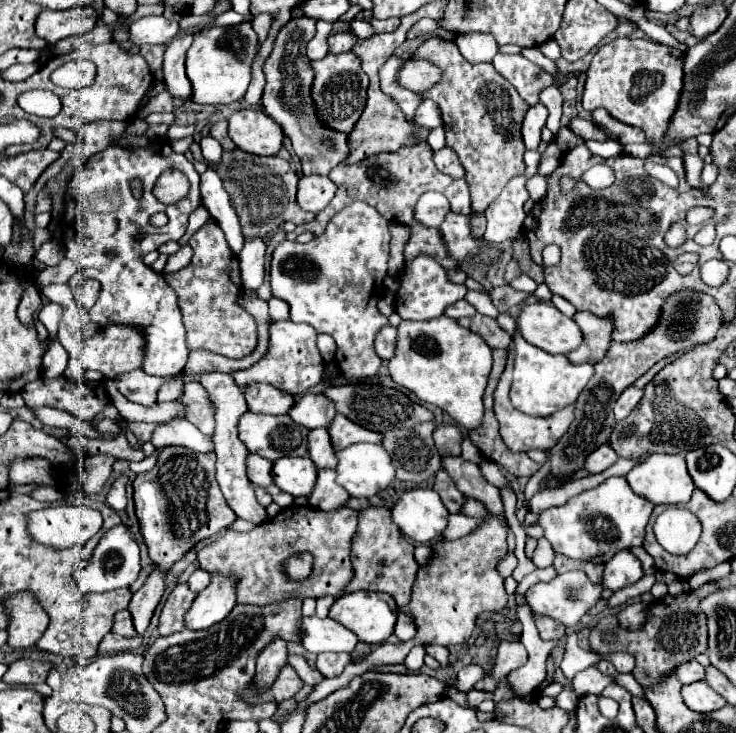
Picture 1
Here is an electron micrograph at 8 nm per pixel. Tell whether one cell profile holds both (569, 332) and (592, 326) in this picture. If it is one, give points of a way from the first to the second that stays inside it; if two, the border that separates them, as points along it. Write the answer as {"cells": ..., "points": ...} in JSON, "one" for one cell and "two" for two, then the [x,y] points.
{"cells":"two","points":[[567,356],[571,351],[580,347],[584,339],[583,332],[575,323],[574,318]]}

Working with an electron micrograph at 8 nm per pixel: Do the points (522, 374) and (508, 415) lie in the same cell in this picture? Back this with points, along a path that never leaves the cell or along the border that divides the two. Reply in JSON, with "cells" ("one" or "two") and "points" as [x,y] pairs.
{"cells":"two","points":[[511,347],[514,350],[514,367],[510,386],[510,400],[515,409],[531,417],[550,417],[557,411],[574,405]]}

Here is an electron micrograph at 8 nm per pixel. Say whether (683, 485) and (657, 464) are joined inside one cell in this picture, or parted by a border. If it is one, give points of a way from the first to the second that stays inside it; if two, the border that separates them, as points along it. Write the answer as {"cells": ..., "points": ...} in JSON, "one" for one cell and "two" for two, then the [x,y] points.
{"cells":"one","points":[[665,482]]}

